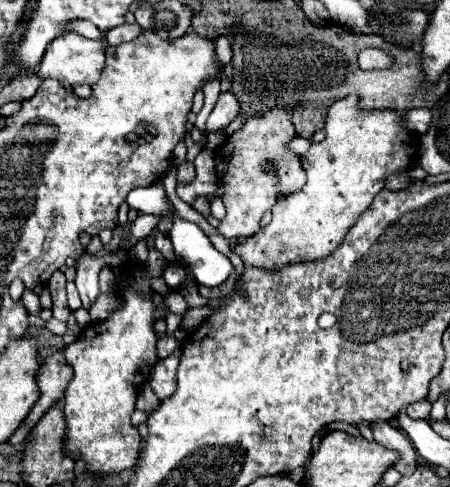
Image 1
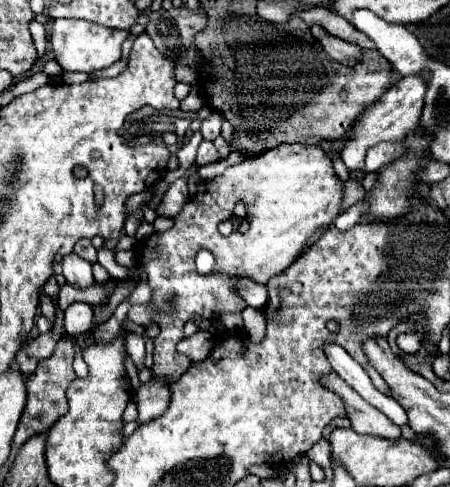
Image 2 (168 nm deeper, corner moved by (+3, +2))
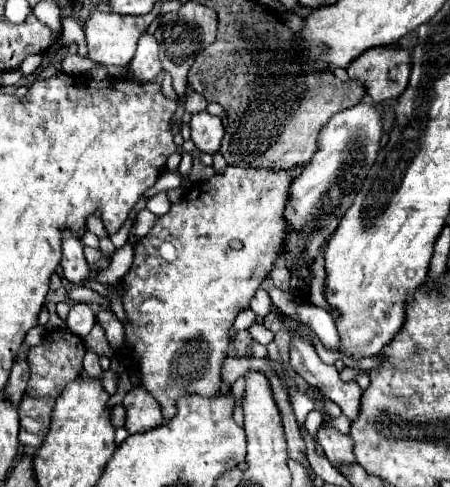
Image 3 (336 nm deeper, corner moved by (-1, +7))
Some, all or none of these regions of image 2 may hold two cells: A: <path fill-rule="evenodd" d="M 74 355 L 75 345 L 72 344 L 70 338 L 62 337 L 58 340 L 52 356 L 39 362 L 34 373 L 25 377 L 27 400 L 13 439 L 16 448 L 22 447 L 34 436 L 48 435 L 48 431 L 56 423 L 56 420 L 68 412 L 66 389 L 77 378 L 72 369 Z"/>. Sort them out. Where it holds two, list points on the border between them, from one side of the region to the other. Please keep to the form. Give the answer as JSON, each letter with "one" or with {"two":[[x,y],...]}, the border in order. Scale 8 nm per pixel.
{"A":"one"}

